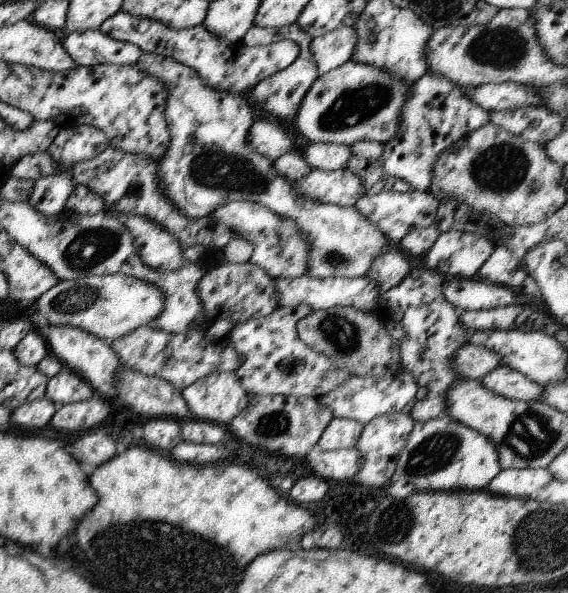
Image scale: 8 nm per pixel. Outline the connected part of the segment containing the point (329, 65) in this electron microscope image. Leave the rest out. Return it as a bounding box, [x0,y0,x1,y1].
[310,26,356,76]

